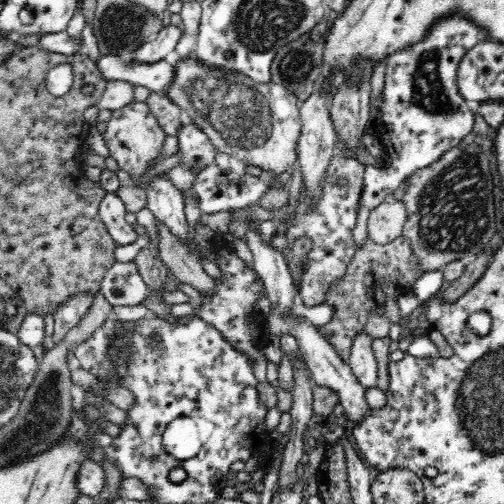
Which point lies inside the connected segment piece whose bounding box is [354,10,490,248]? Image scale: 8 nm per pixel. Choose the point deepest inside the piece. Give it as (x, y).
(424, 115)

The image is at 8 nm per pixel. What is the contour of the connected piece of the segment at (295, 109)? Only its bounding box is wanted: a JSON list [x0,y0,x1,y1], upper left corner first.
[167,56,301,174]

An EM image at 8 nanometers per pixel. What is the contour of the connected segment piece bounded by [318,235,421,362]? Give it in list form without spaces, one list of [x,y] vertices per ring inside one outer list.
[[[400,235],[385,245],[378,245],[368,239],[365,246],[357,250],[348,263],[344,280],[338,282],[338,286],[334,286],[326,295],[325,303],[334,306],[336,313],[330,323],[318,328],[319,331],[332,343],[338,356],[348,362],[352,340],[363,330],[368,314],[380,312],[383,315],[386,298],[392,296],[398,299],[402,294],[409,293],[410,287],[420,276],[416,257],[406,237]]]

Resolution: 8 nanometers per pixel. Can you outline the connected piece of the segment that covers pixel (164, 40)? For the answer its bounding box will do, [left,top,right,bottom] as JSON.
[124,25,182,64]

